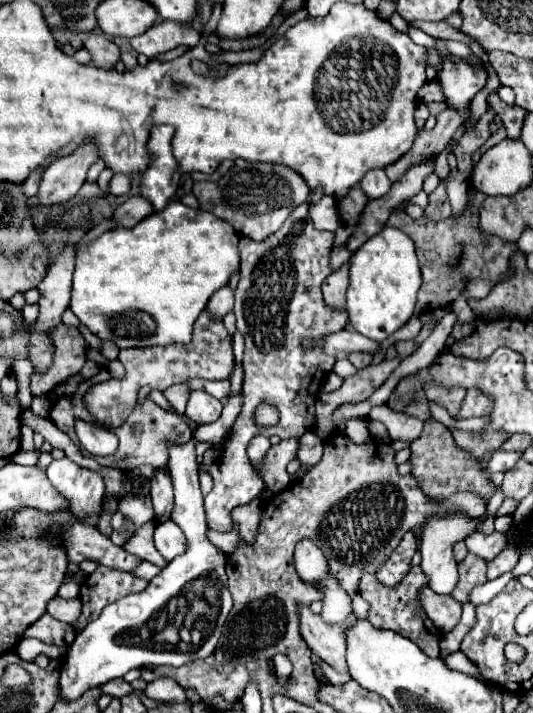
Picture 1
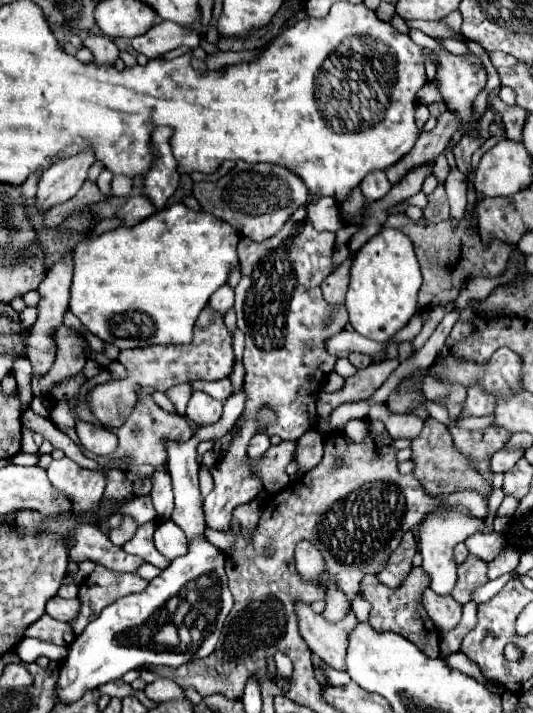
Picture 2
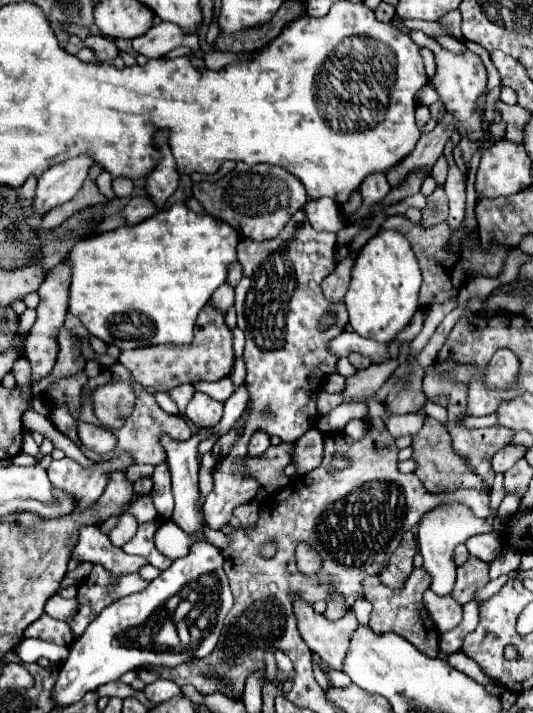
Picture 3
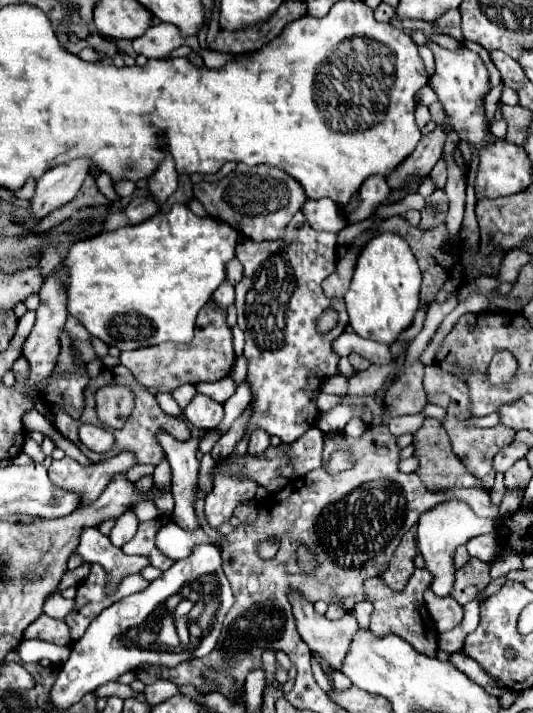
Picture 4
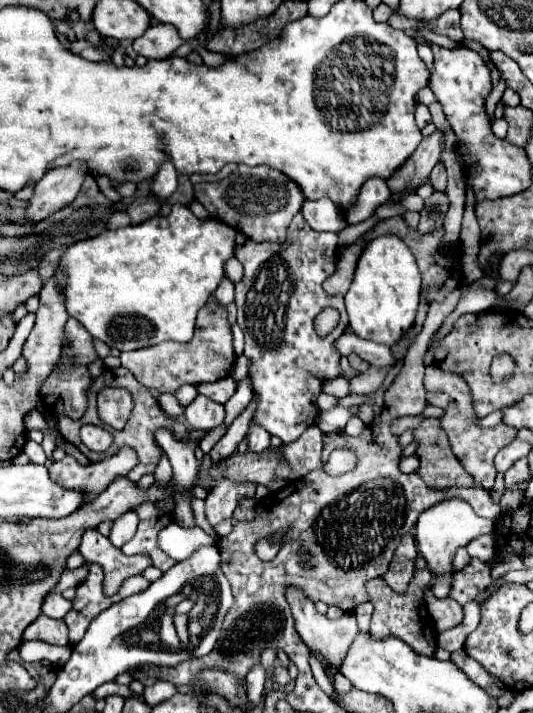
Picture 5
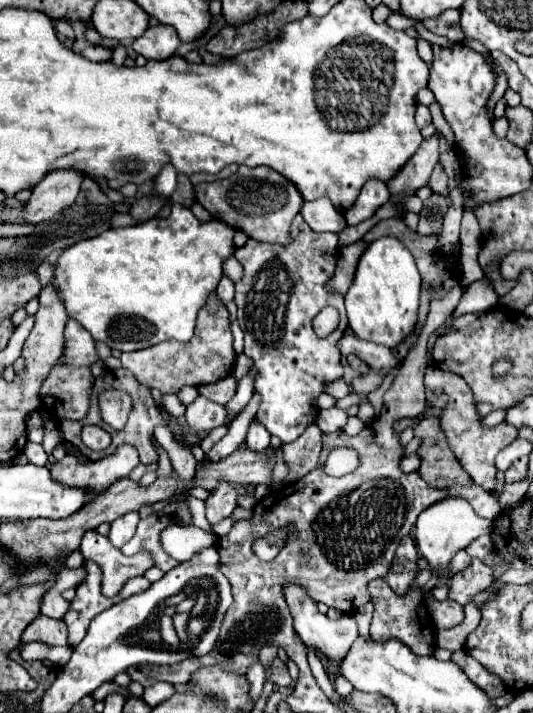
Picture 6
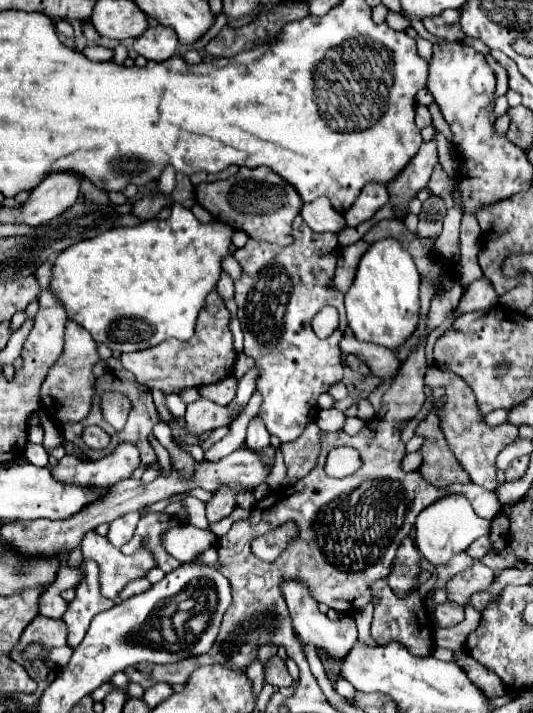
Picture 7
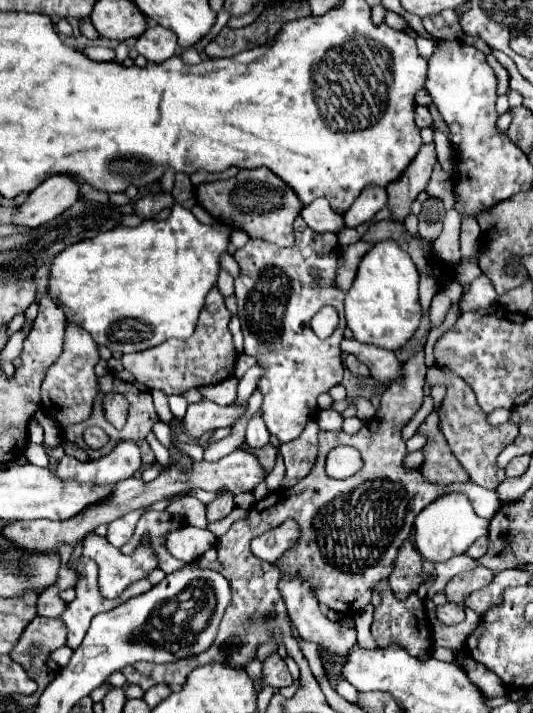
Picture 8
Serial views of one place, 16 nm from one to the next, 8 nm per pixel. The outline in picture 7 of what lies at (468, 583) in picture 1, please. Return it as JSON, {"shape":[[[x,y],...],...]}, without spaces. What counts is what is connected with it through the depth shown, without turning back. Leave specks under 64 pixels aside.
{"shape":[[[474,560],[474,566],[456,574],[448,584],[448,598],[460,602],[462,606],[476,594],[476,590],[486,590],[494,580],[494,572],[484,566],[480,560]]]}

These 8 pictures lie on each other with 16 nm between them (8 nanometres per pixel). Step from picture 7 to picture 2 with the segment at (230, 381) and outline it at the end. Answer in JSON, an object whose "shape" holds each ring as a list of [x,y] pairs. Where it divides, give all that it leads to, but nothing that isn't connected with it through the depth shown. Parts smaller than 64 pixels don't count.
{"shape":[[[190,380],[188,382],[192,386],[192,390],[202,390],[206,394],[212,394],[212,398],[216,400],[226,400],[232,392],[230,380],[216,380],[216,382],[208,382],[208,380]]]}

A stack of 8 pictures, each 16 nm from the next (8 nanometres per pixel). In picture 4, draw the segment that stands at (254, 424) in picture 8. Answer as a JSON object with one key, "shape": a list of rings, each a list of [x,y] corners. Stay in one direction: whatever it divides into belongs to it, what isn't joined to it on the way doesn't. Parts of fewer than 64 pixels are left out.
{"shape":[[[256,428],[250,436],[250,444],[248,444],[248,454],[252,456],[260,456],[266,448],[270,446],[270,436],[262,430],[262,428]]]}

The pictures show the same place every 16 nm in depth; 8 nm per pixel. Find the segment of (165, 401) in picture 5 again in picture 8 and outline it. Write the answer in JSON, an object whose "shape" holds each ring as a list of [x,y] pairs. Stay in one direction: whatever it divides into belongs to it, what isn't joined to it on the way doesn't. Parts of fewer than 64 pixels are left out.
{"shape":[[[168,396],[168,406],[170,406],[170,412],[176,416],[176,418],[182,418],[186,414],[186,400],[182,396]]]}

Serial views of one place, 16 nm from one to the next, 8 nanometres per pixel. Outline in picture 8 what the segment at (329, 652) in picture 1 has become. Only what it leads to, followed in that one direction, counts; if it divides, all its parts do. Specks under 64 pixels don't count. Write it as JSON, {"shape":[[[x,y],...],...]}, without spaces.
{"shape":[[[284,578],[284,580],[280,580],[280,592],[282,592],[282,598],[286,602],[292,624],[298,630],[302,640],[318,644],[324,652],[330,652],[332,656],[344,656],[346,652],[350,652],[350,648],[356,644],[357,640],[356,626],[352,624],[352,620],[330,620],[330,618],[326,618],[320,612],[318,600],[314,598],[308,582],[298,580],[298,578]]]}

